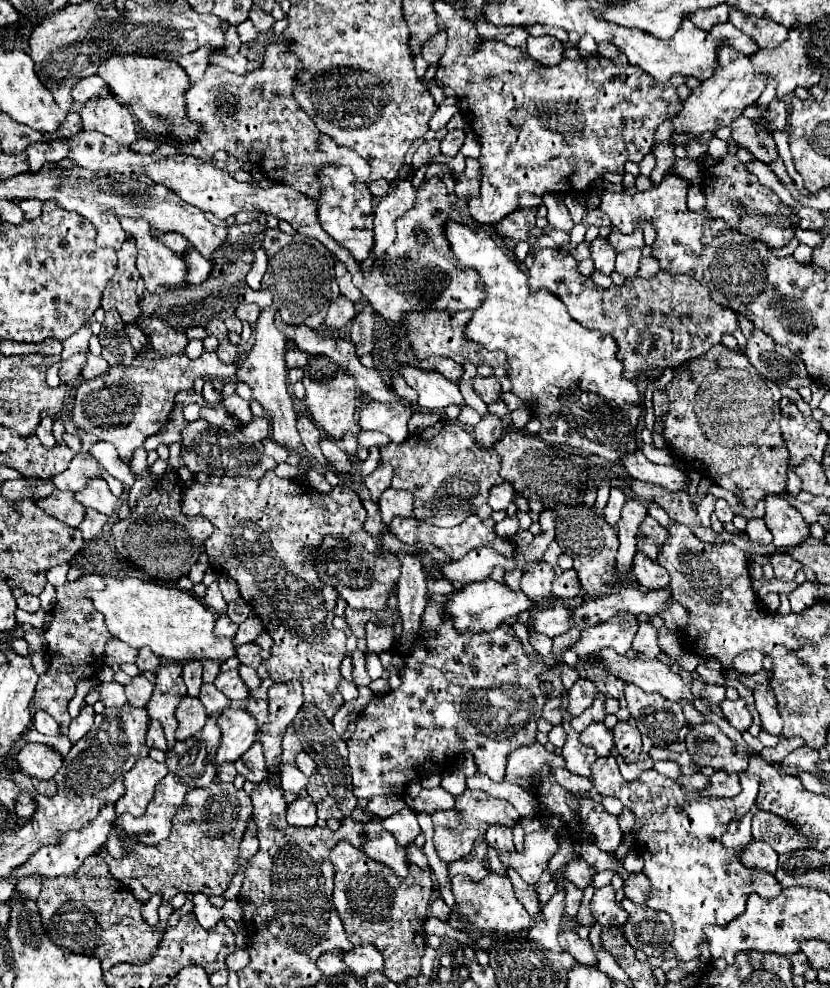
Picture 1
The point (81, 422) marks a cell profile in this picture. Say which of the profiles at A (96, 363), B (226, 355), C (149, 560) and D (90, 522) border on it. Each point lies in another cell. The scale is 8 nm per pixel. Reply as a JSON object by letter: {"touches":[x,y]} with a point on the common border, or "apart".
{"A":{"touches":[98,375]},"B":{"touches":[221,359]},"C":"apart","D":"apart"}

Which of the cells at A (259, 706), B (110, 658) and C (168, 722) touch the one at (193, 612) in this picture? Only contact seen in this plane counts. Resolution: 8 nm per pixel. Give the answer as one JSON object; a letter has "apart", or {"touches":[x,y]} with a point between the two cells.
{"A":"apart","B":{"touches":[126,643]},"C":{"touches":[173,661]}}

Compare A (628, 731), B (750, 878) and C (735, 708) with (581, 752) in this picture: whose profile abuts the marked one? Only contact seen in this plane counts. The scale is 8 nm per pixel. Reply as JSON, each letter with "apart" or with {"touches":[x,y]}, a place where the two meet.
{"A":"apart","B":{"touches":[592,766]},"C":"apart"}

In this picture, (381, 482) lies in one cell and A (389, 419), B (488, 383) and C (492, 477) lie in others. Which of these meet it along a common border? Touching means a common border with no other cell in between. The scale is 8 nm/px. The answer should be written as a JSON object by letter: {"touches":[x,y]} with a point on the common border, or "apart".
{"A":"apart","B":"apart","C":{"touches":[392,470]}}

